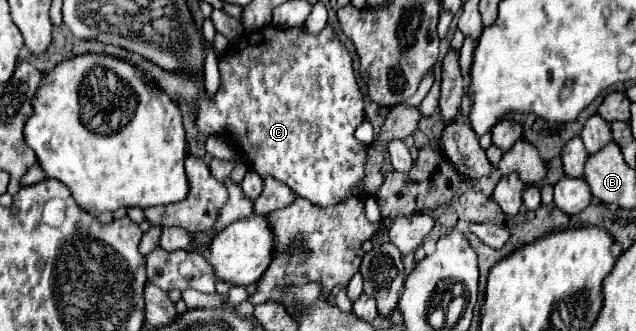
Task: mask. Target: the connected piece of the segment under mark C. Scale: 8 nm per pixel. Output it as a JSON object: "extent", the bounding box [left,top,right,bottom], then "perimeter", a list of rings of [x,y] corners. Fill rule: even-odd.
{"extent":[194,24,368,206],"perimeter":[[[302,24],[302,26],[294,26],[294,28],[288,28],[288,30],[280,30],[280,28],[274,28],[274,26],[268,26],[268,28],[262,28],[258,32],[252,32],[252,34],[246,34],[242,38],[238,38],[230,48],[226,48],[222,52],[222,56],[218,58],[218,70],[220,70],[220,88],[216,90],[214,96],[208,96],[208,94],[202,94],[200,98],[196,98],[194,106],[196,106],[196,128],[200,134],[206,134],[206,136],[222,136],[222,138],[228,138],[228,142],[232,144],[234,150],[242,152],[242,156],[246,158],[248,166],[254,168],[256,174],[262,176],[262,180],[266,178],[274,178],[282,184],[286,184],[296,198],[304,198],[304,200],[310,200],[312,204],[318,204],[318,206],[334,206],[350,196],[358,196],[358,198],[366,198],[368,192],[362,188],[362,180],[366,176],[366,164],[368,164],[368,144],[362,144],[354,138],[354,130],[364,122],[364,98],[358,90],[358,82],[356,82],[356,76],[354,76],[354,70],[352,70],[352,58],[346,50],[346,46],[340,42],[340,38],[336,36],[334,28],[330,24],[324,26],[322,32],[318,34],[312,34],[308,32],[308,28]]]}

